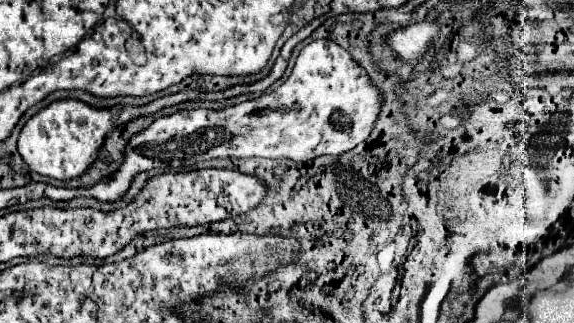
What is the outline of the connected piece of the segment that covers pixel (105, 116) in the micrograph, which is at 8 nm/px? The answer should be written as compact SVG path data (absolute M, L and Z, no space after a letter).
M63 98L55 100L43 110L39 110L19 134L19 154L37 174L71 180L81 176L87 166L97 158L97 150L105 136L115 128L115 108L95 108L83 100Z

